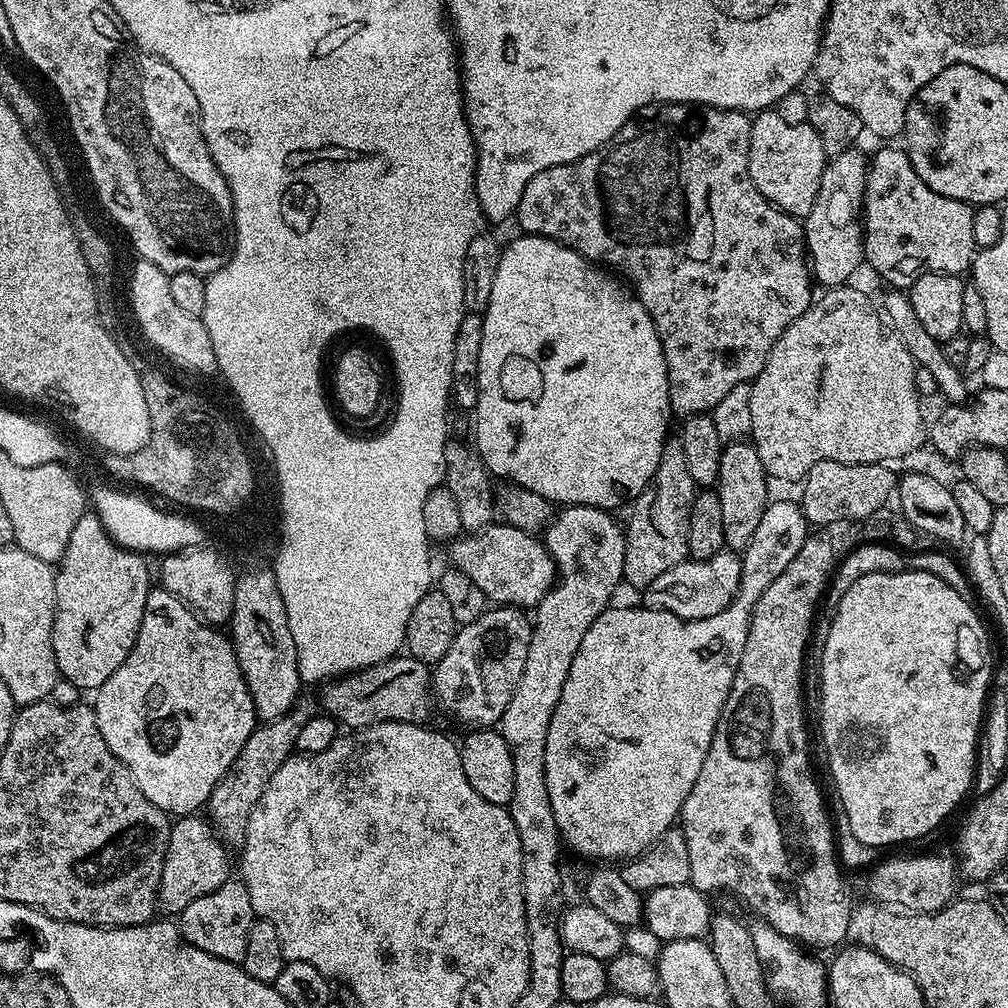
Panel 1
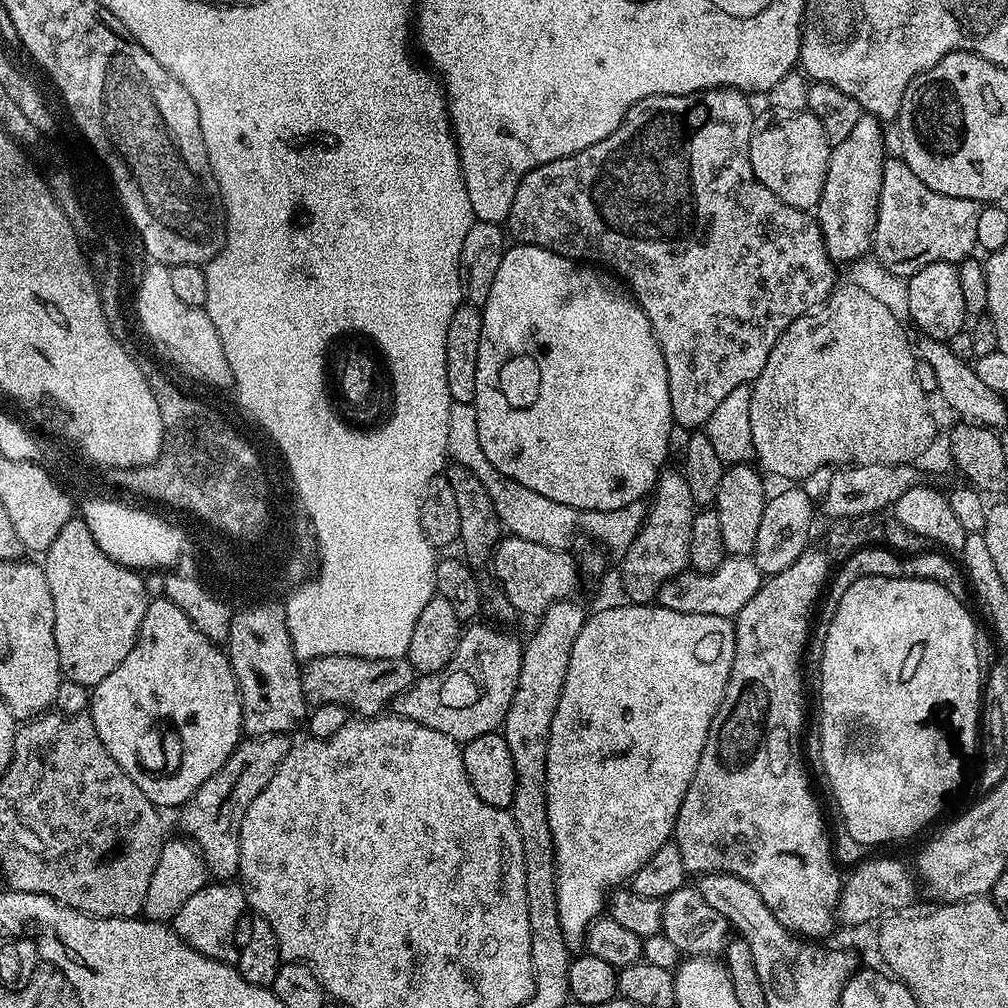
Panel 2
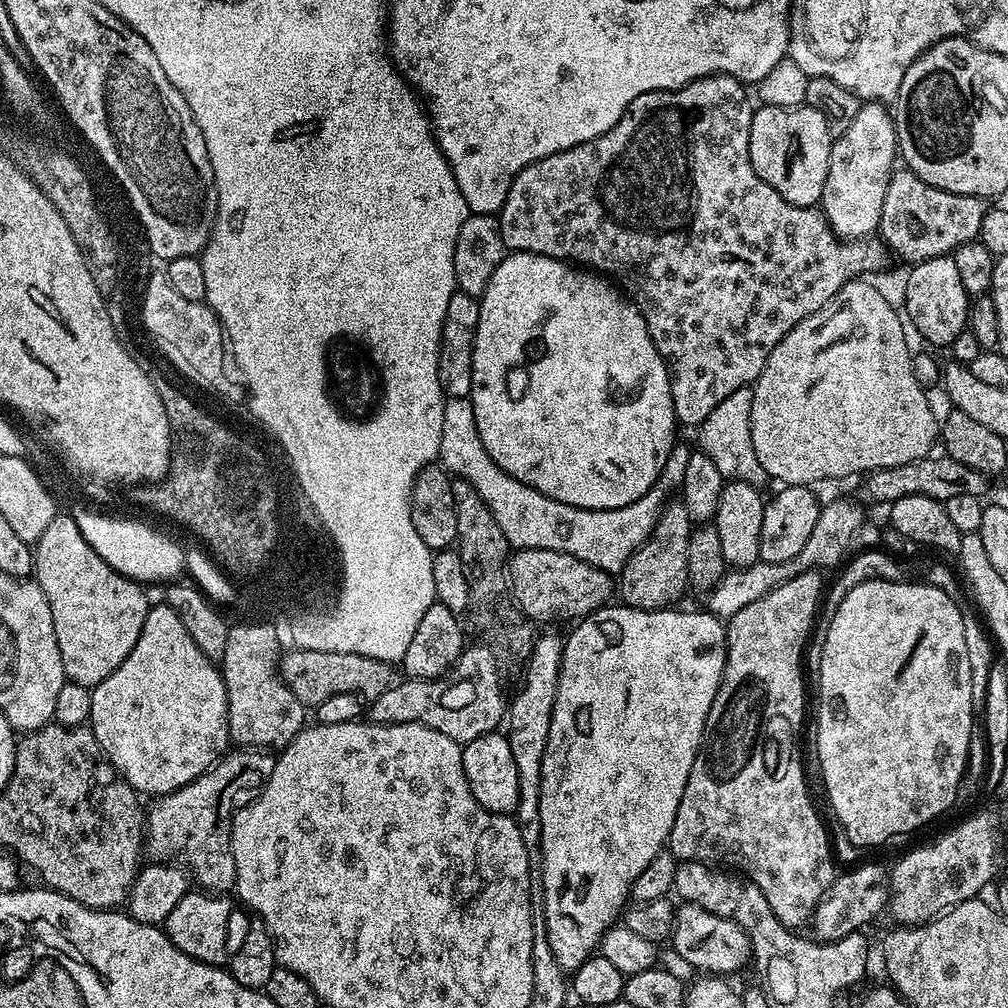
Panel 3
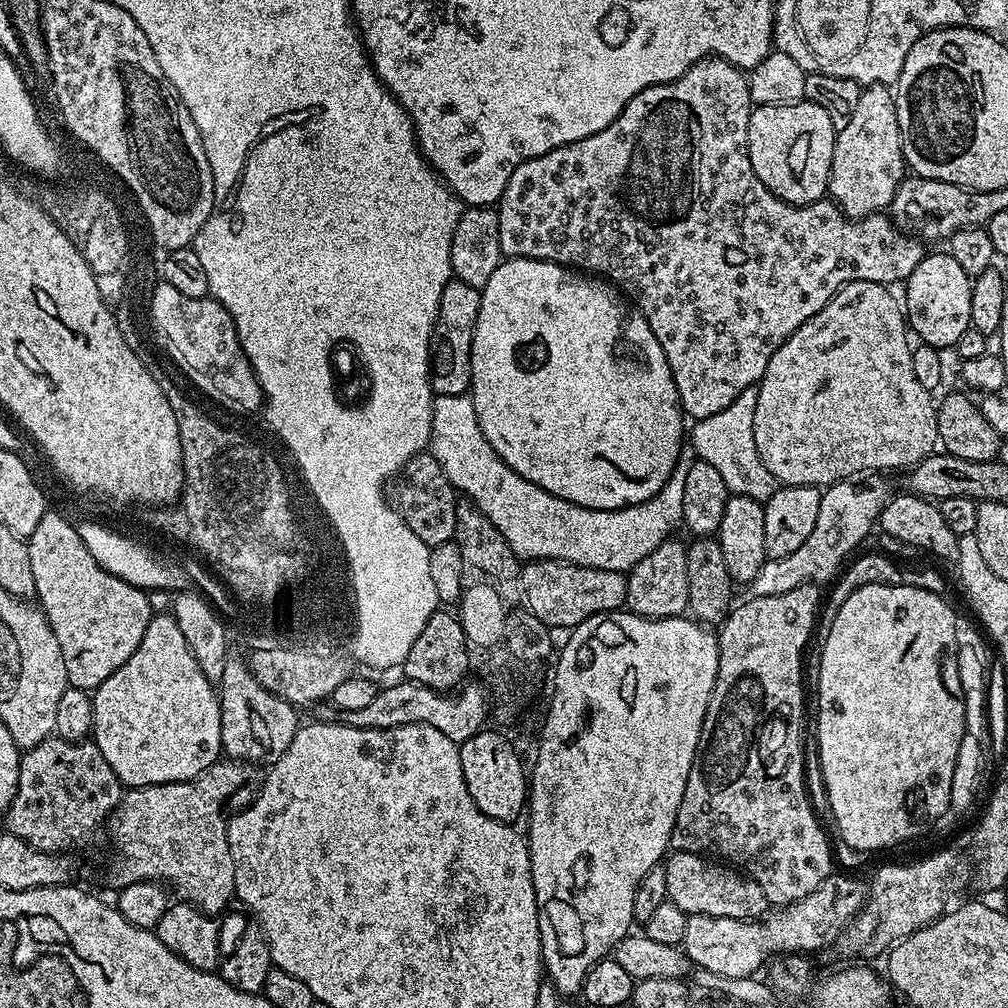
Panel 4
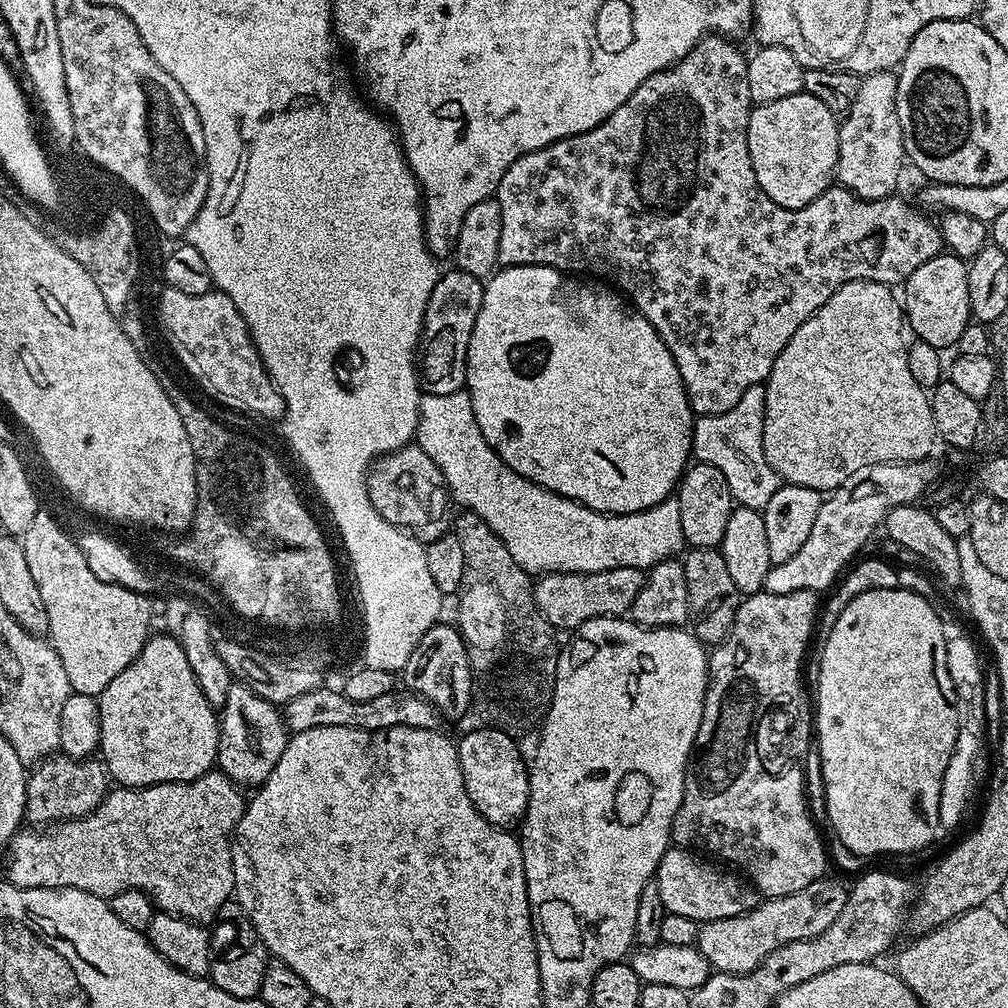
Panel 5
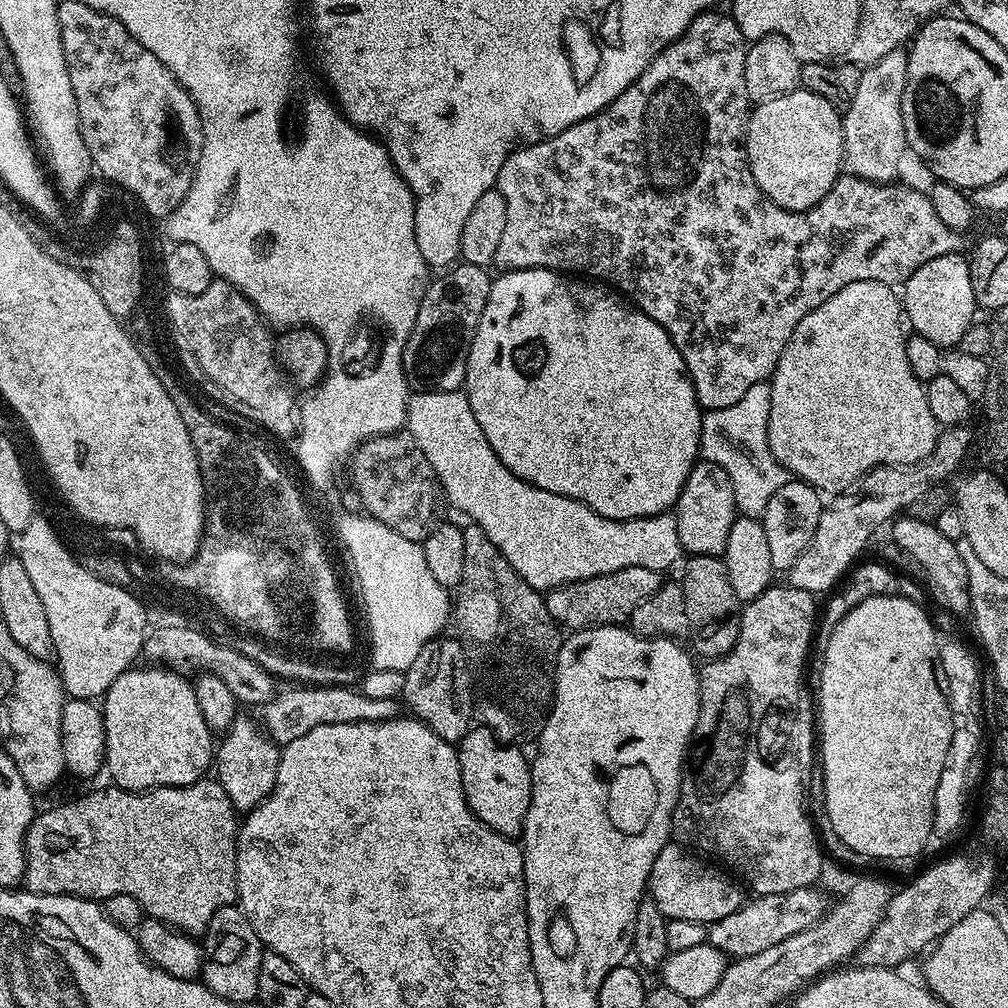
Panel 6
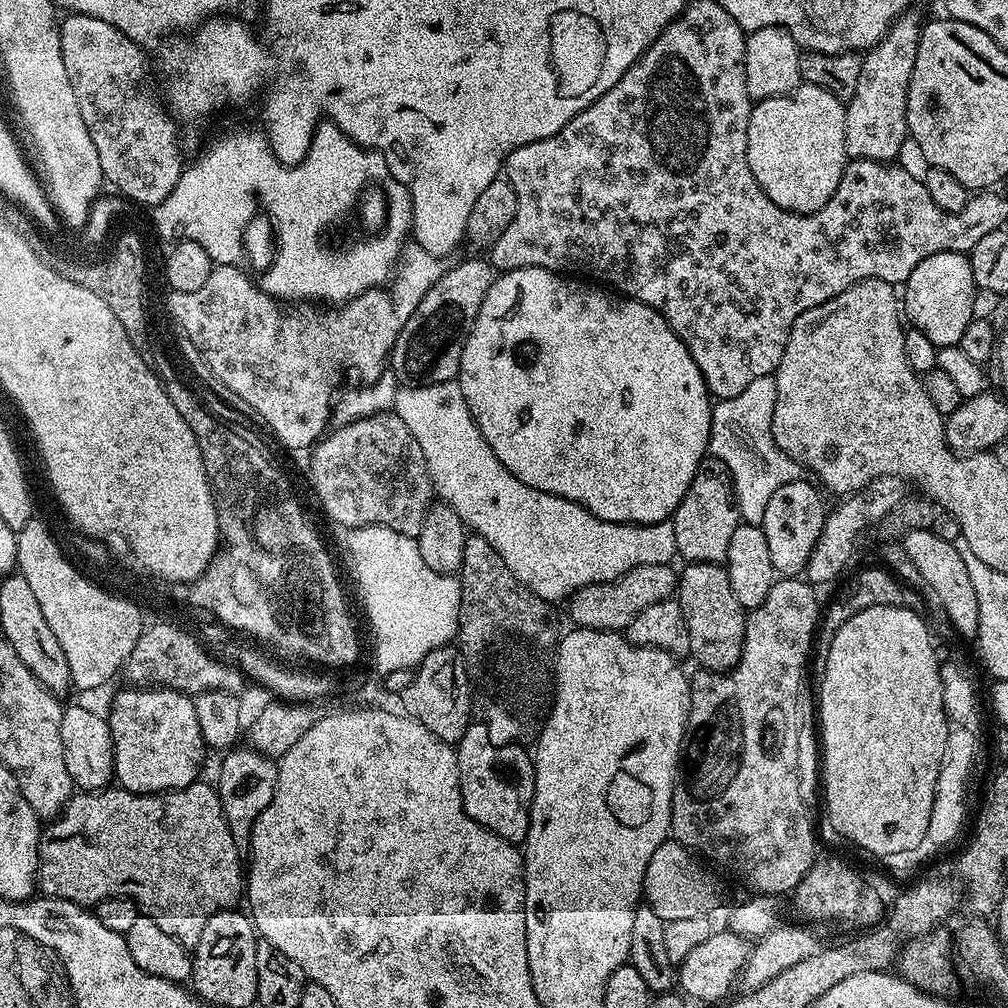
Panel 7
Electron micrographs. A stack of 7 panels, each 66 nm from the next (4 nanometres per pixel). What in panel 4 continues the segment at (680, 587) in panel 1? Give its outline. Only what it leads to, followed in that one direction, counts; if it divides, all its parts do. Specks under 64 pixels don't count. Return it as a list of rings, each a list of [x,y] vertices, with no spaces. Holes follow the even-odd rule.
[[[869,470],[827,485],[820,497],[818,522],[814,522],[810,538],[806,538],[806,542],[802,542],[794,554],[786,554],[786,558],[765,560],[762,570],[758,570],[758,578],[747,584],[747,595],[786,594],[786,590],[798,590],[798,586],[803,584],[827,585],[841,571],[845,561],[857,551],[855,548],[871,534],[872,528],[874,532],[881,510],[893,495],[894,489],[880,476],[883,475],[879,471]]]

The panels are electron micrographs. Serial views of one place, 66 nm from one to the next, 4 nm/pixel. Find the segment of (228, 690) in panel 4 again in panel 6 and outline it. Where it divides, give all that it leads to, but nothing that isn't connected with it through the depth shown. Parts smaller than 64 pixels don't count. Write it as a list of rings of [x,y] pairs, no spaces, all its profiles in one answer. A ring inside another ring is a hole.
[[[244,714],[237,715],[228,731],[219,737],[214,748],[214,776],[226,790],[237,813],[247,814],[257,808],[274,790],[278,778],[278,762],[281,745],[273,742],[271,736]]]

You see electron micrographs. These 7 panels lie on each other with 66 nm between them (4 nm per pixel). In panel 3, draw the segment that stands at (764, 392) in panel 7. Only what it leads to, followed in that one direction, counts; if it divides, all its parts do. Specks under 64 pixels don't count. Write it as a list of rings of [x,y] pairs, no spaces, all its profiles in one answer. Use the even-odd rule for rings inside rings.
[[[751,387],[739,388],[730,394],[730,398],[722,398],[710,414],[706,414],[704,421],[698,425],[700,432],[699,451],[709,456],[718,466],[718,474],[724,476],[725,481],[745,480],[747,484],[764,486],[770,477],[766,470],[762,470],[762,462],[758,462],[758,454],[754,454],[754,442],[750,438],[750,406],[754,406],[754,394]]]

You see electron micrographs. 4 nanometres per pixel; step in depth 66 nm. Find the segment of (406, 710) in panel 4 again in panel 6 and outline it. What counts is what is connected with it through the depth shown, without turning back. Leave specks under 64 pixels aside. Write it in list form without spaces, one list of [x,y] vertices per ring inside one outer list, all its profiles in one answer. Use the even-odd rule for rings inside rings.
[[[320,684],[317,688],[288,688],[285,692],[284,689],[277,691],[275,696],[271,696],[262,705],[262,727],[274,743],[283,746],[294,742],[294,738],[302,738],[302,734],[314,730],[314,726],[330,726],[338,722],[394,720],[401,715],[402,704],[399,699],[366,698],[364,692],[352,688],[343,688],[340,684]]]

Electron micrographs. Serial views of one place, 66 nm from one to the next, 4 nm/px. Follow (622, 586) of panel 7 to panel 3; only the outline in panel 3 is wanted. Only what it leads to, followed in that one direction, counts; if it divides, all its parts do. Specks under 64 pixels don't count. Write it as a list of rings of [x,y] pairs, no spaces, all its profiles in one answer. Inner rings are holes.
[[[522,548],[511,553],[506,569],[510,596],[532,620],[552,626],[555,620],[579,622],[592,612],[605,607],[614,596],[614,580],[609,573],[590,566],[558,550]]]

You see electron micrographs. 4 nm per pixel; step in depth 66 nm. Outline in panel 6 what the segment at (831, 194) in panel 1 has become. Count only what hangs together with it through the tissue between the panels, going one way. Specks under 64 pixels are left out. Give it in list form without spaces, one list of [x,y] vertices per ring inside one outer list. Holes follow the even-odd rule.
[[[903,47],[894,49],[890,54],[878,58],[878,62],[867,65],[858,78],[858,91],[854,98],[843,109],[844,125],[844,162],[843,171],[850,176],[870,180],[874,184],[887,184],[895,181],[900,172],[900,163],[904,160],[904,152],[908,148],[908,139],[904,133],[902,122],[902,94],[906,90],[906,70],[908,69],[908,53]]]

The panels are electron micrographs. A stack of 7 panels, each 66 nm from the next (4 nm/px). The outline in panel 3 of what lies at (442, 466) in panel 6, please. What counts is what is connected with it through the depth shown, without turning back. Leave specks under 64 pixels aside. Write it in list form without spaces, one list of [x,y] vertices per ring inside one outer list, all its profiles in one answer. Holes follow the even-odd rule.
[[[448,398],[444,401],[442,446],[438,460],[453,477],[470,482],[470,486],[474,486],[478,490],[478,494],[486,502],[486,506],[490,506],[490,512],[494,514],[498,526],[502,526],[502,534],[506,534],[509,545],[513,549],[558,550],[562,554],[570,554],[574,558],[597,568],[600,565],[600,560],[596,560],[596,536],[600,536],[600,532],[604,532],[604,544],[608,544],[608,532],[612,532],[612,564],[616,564],[616,532],[620,532],[620,524],[656,524],[665,504],[669,503],[671,496],[668,495],[675,488],[677,491],[683,485],[686,478],[686,466],[690,462],[693,451],[693,445],[683,444],[683,442],[673,444],[672,457],[666,462],[662,474],[656,479],[656,484],[645,496],[630,502],[626,506],[614,510],[575,508],[574,506],[566,506],[566,502],[558,502],[554,498],[534,490],[534,486],[526,486],[526,482],[518,482],[518,478],[506,474],[506,470],[502,470],[502,466],[498,466],[498,462],[494,462],[494,458],[490,458],[490,454],[486,454],[486,446],[482,446],[482,438],[478,434],[478,426],[474,422],[474,406],[471,399]],[[588,544],[592,544],[592,556],[588,556],[588,552],[584,552],[584,548],[588,548]]]

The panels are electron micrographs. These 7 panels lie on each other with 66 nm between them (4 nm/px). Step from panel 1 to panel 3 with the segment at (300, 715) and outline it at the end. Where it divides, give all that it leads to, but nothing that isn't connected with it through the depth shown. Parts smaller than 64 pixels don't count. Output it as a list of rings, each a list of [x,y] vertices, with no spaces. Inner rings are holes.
[[[232,750],[220,757],[207,772],[203,772],[197,780],[190,782],[186,786],[179,788],[176,792],[171,792],[169,796],[161,796],[155,801],[156,804],[146,812],[146,852],[153,861],[168,862],[173,858],[179,858],[186,865],[187,871],[190,873],[191,879],[196,880],[201,889],[209,894],[228,894],[235,889],[236,886],[236,867],[234,866],[234,854],[232,853],[232,819],[239,808],[244,808],[246,805],[255,800],[256,795],[261,788],[268,783],[268,776],[274,774],[274,766],[276,765],[276,756],[268,750]]]

